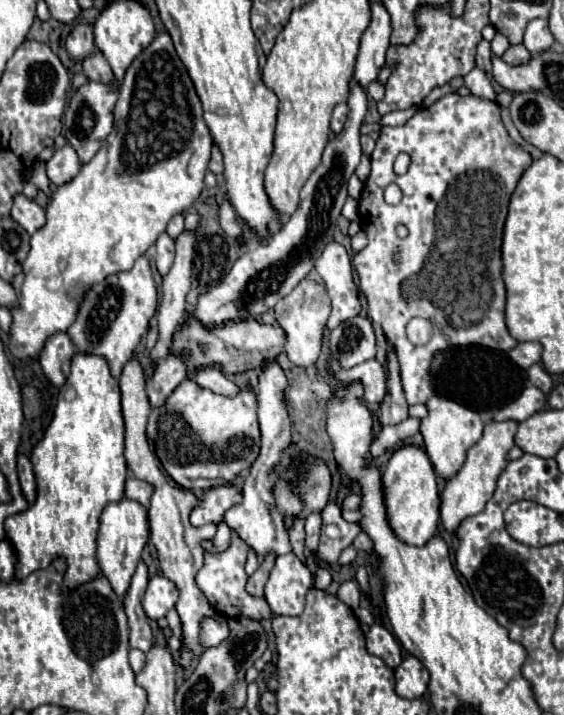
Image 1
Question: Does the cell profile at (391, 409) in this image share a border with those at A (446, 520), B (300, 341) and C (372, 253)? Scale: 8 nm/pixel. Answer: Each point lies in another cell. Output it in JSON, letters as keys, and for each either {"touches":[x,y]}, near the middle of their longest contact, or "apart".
{"A":"apart","B":"apart","C":{"touches":[400,377]}}

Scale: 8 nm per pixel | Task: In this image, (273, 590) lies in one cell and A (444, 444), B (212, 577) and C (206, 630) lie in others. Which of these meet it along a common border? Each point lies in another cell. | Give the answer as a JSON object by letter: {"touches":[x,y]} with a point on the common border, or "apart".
{"A":"apart","B":{"touches":[268,605]},"C":"apart"}

